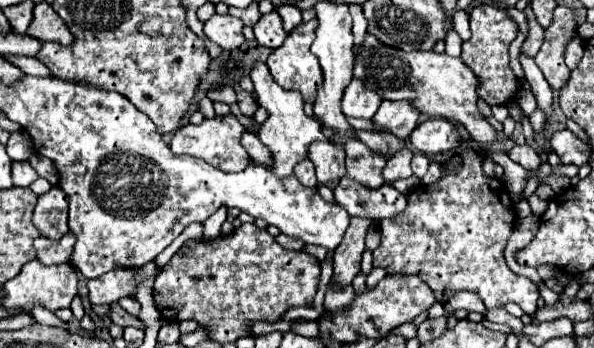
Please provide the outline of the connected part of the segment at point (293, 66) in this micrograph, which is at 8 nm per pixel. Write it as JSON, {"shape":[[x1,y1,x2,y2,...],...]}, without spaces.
{"shape":[[317,20,311,22,303,22,297,28,293,28,293,32,289,32,289,38,283,42,281,48,273,50,267,58,267,66,269,72,273,76,273,80,287,90,299,90,305,96,305,102,313,102,317,96,317,88,323,82,323,72,321,66,317,62,317,56,311,54,311,44,315,40,315,28,317,28]]}

